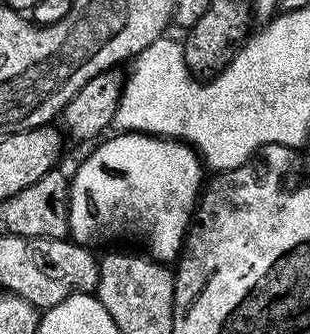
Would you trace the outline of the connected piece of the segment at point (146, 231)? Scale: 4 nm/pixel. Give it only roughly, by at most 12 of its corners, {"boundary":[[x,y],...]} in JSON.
{"boundary":[[99,141],[70,178],[69,237],[181,255],[204,186],[185,142]]}

